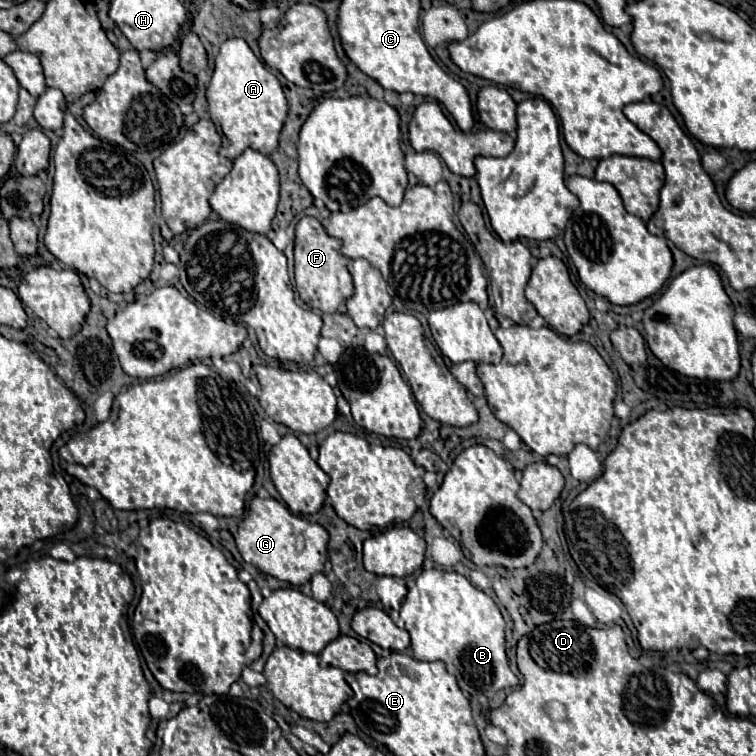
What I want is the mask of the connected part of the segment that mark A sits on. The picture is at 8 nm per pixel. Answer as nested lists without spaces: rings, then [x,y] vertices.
[[[226,39],[216,57],[208,87],[210,119],[220,137],[220,155],[234,161],[246,147],[270,155],[278,147],[278,135],[286,121],[288,103],[278,77],[252,53],[244,39]]]

